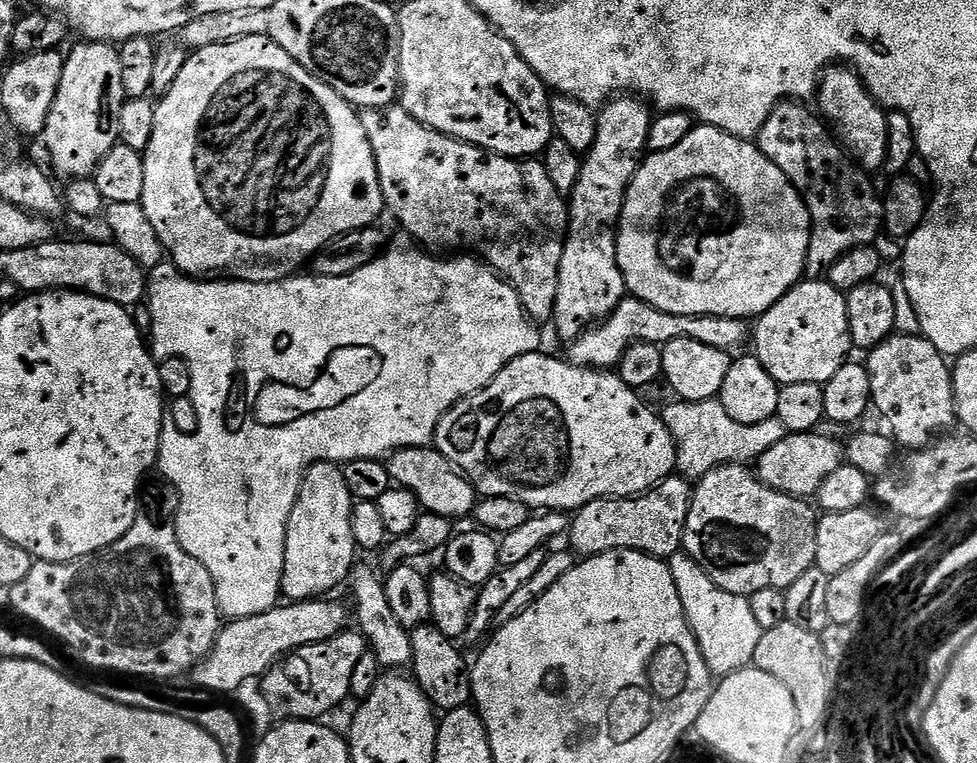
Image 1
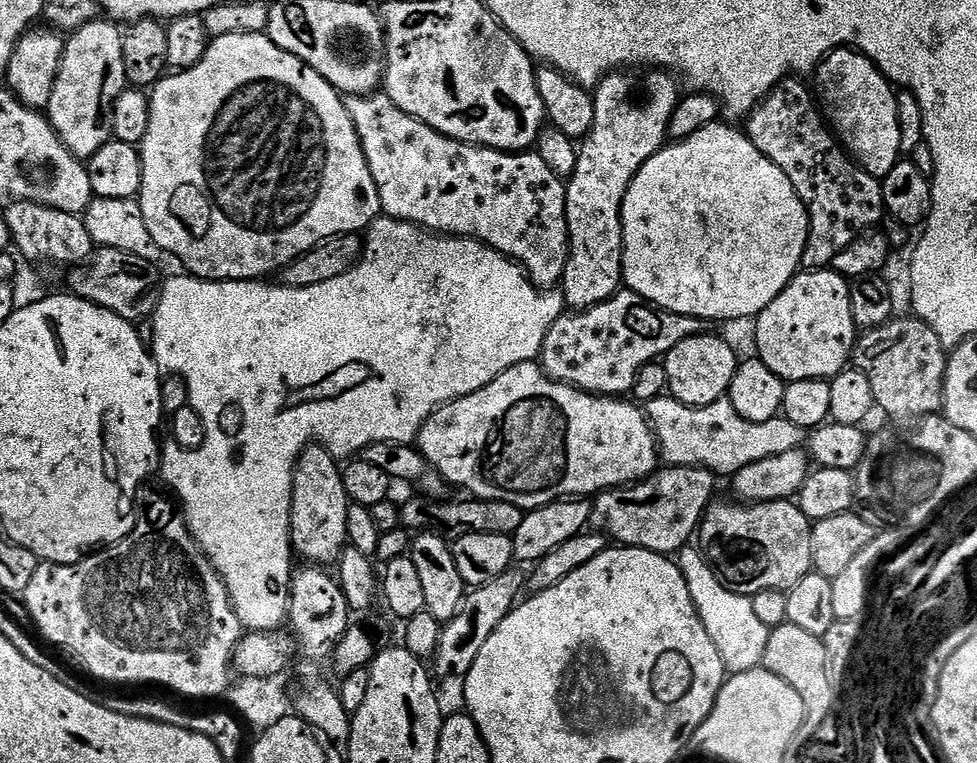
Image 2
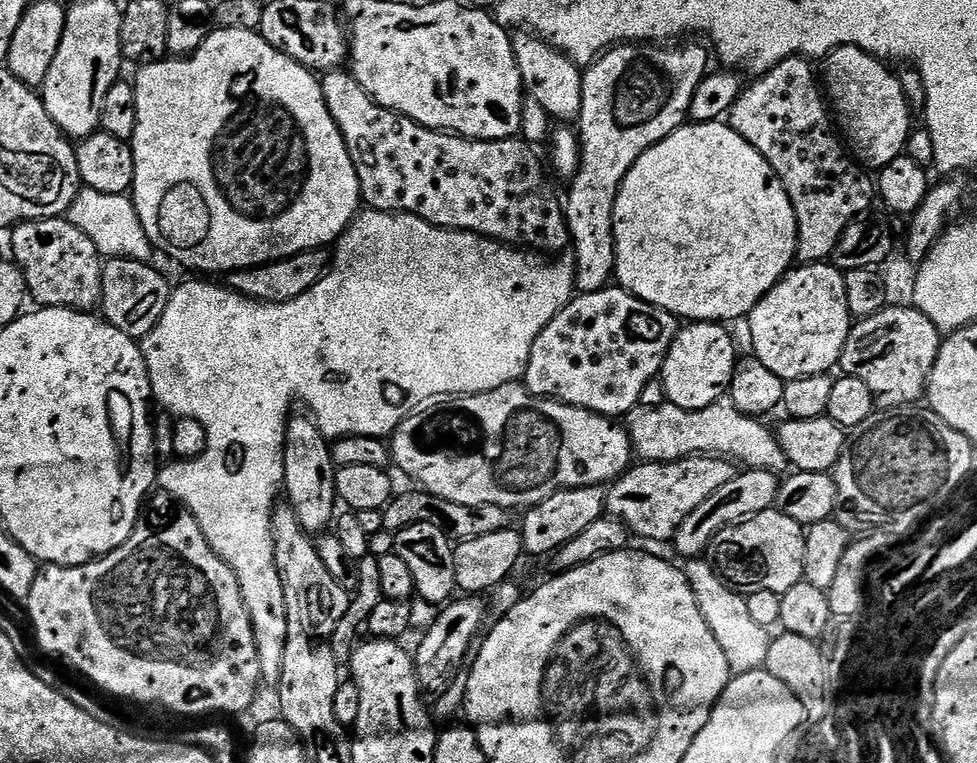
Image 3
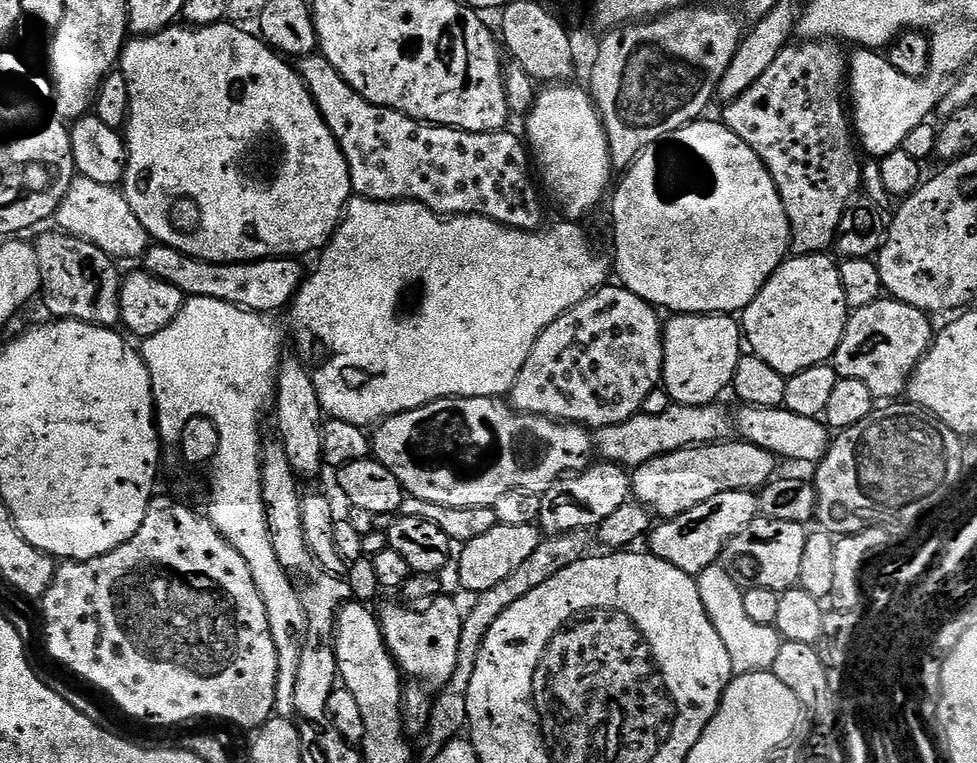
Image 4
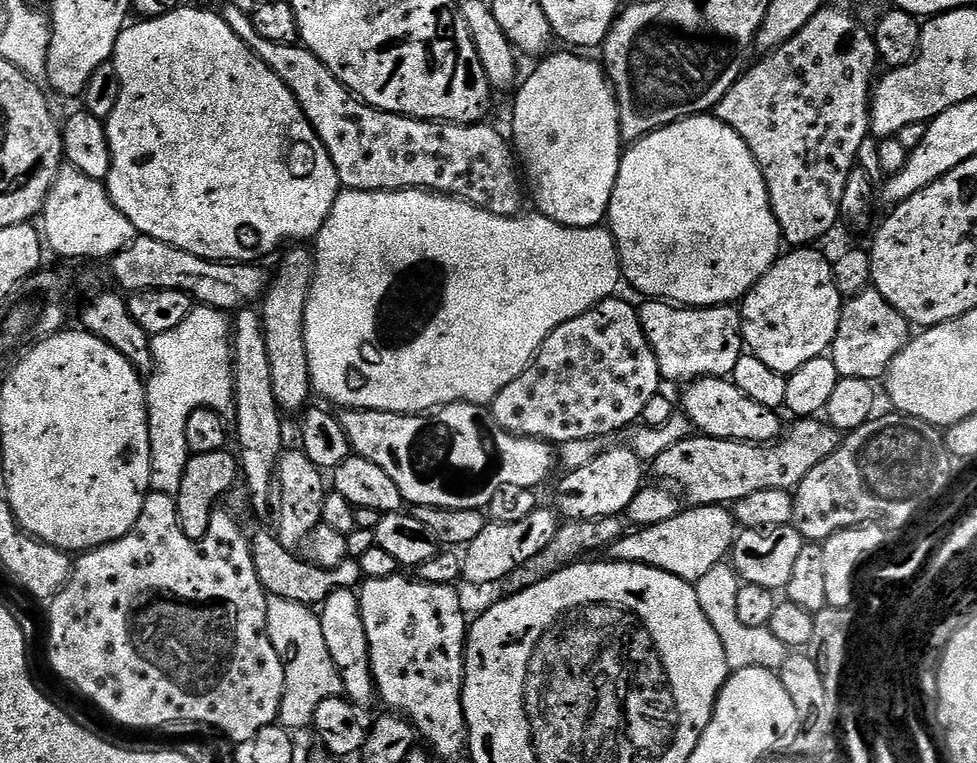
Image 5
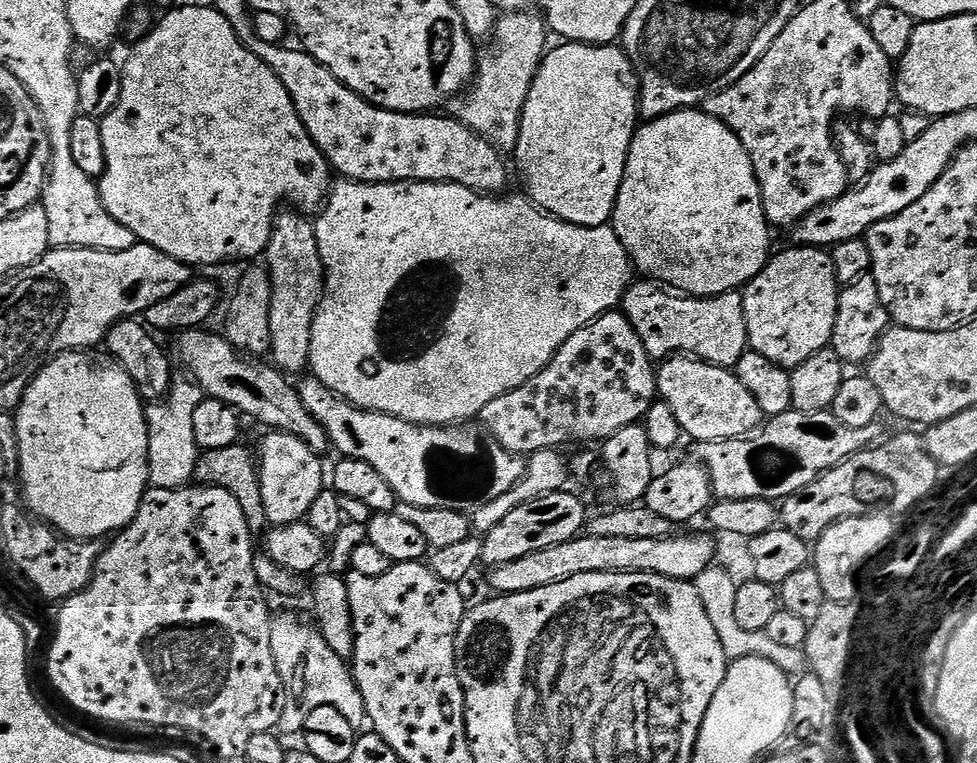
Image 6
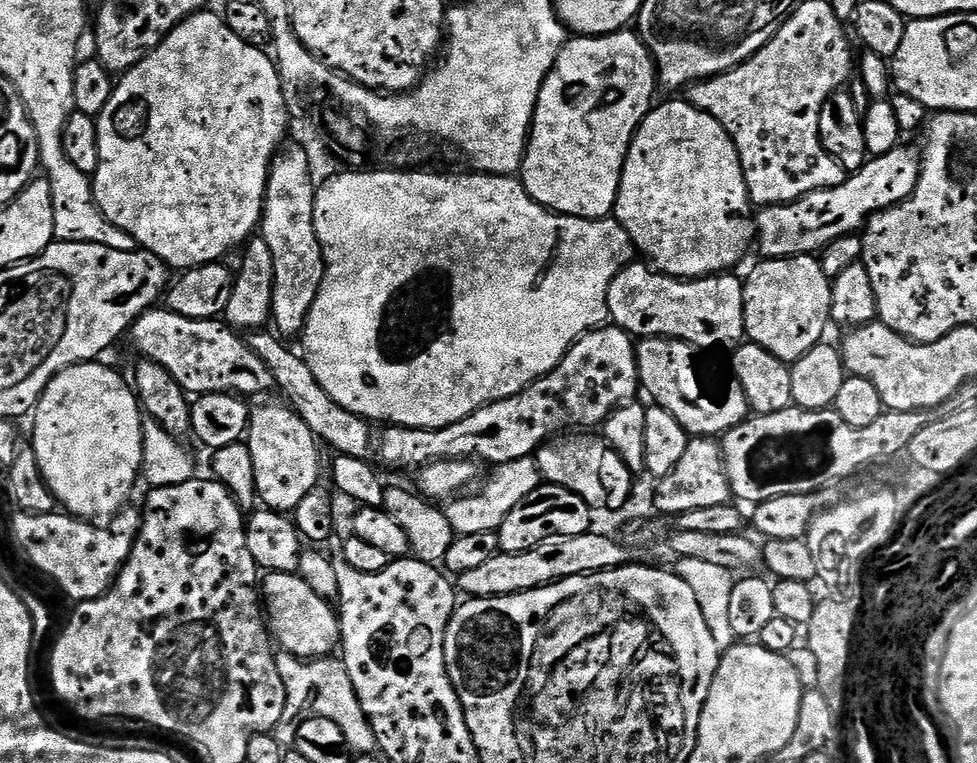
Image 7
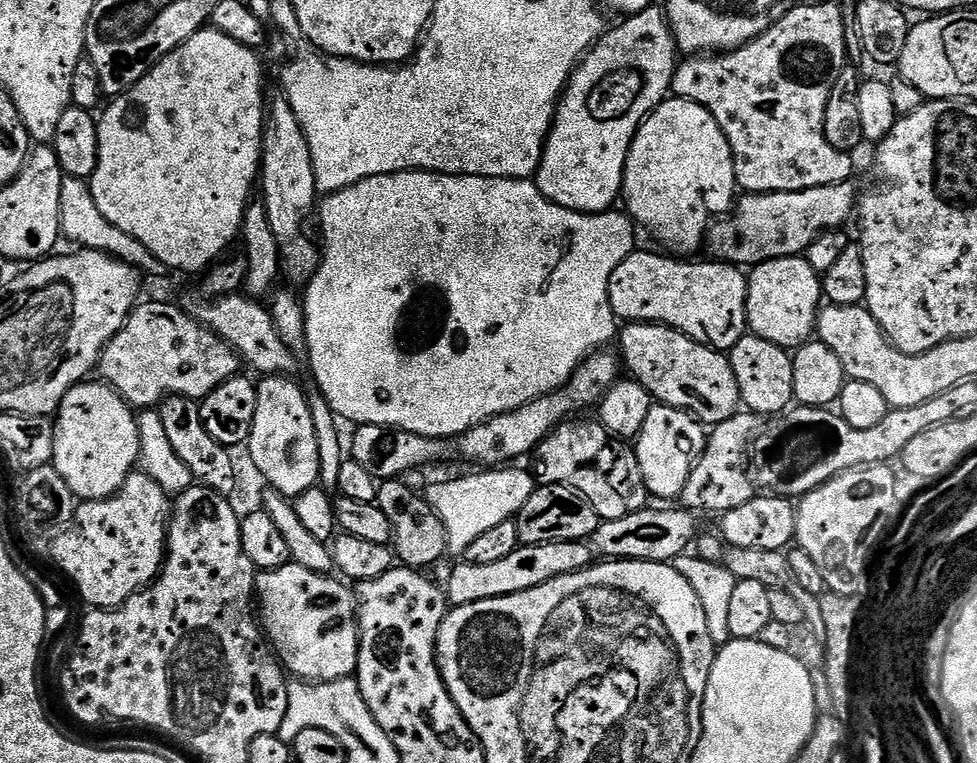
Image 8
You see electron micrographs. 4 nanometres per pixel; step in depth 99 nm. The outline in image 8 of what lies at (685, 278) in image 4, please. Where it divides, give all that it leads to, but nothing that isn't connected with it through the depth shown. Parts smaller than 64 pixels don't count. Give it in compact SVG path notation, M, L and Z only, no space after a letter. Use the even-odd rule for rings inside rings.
M669 98L653 109L637 130L625 160L622 200L628 203L627 215L641 229L649 228L653 238L665 244L669 253L688 258L699 244L701 247L705 243L714 218L731 212L737 199L738 185L730 142L726 134L722 134L718 122L714 122L710 110L679 98Z

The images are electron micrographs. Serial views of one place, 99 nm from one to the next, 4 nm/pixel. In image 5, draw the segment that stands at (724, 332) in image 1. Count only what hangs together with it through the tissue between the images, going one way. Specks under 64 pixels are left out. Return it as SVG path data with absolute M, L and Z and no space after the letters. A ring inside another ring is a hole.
M620 299L604 300L601 304L596 304L590 310L586 310L586 314L582 314L578 318L570 318L570 322L558 326L558 330L550 333L525 372L518 378L514 378L514 382L510 382L510 386L506 386L492 399L490 411L500 428L504 428L514 436L528 436L532 440L546 440L553 446L559 446L572 442L574 439L598 438L599 436L612 438L615 432L622 431L627 424L632 424L635 420L639 421L643 417L646 410L646 402L650 402L650 398L654 398L661 391L662 377L658 370L658 362L656 361L654 350L642 330L642 322L640 321L637 305L635 303L633 305L627 304L626 301Z

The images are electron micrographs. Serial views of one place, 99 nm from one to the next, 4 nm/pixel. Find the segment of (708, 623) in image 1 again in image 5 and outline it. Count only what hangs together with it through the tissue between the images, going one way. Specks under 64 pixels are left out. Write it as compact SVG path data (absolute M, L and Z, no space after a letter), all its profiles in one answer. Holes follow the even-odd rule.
M721 562L714 566L707 574L702 574L700 580L695 581L694 587L698 594L698 606L702 606L702 614L710 618L710 626L714 626L714 634L722 642L722 650L726 650L726 662L732 672L741 672L747 668L761 668L767 672L776 672L786 662L790 655L789 648L766 628L745 626L738 618L738 590L741 579L736 575L736 569L731 563Z

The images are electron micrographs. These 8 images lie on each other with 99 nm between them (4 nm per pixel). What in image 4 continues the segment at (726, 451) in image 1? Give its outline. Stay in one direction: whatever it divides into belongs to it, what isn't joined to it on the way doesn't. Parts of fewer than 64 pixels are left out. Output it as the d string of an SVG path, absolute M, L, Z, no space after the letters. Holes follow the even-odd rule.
M711 404L702 407L686 407L672 405L660 415L636 413L618 426L608 426L593 431L593 447L597 455L605 463L619 464L628 470L653 460L654 457L666 453L677 452L678 449L701 447L725 441L732 432L732 420L720 408L721 405Z

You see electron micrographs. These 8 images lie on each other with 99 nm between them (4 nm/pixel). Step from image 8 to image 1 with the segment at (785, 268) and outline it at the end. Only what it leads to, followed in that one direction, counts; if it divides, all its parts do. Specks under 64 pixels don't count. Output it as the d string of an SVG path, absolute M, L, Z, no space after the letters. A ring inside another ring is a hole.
M824 278L801 279L800 283L795 284L777 304L770 306L770 310L763 312L755 321L754 344L755 340L754 355L762 362L764 369L775 378L777 384L781 386L794 382L814 382L821 386L827 384L849 359L848 352L853 351L850 326L846 318L845 293L839 292Z

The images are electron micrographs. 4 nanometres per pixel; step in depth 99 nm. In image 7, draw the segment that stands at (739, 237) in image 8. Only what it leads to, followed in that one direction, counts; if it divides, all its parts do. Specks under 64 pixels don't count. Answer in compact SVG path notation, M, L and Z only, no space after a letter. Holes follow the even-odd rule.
M901 146L885 156L871 157L862 170L845 178L842 186L811 192L792 204L759 209L754 216L759 255L769 260L780 260L784 256L820 254L830 242L859 233L869 216L910 199L920 180L920 161L917 153L915 156L907 146Z

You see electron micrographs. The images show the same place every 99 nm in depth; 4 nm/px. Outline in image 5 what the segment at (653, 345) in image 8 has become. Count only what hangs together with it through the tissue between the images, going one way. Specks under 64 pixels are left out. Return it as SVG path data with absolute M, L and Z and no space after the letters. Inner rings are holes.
M706 376L702 380L691 381L685 388L688 389L684 392L682 412L697 433L719 440L741 440L743 444L772 444L781 439L781 413L754 402L754 398L746 398L731 379Z

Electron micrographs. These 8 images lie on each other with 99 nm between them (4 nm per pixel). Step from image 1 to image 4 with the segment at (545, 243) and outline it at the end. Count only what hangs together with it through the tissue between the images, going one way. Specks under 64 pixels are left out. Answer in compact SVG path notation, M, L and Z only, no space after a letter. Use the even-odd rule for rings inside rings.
M319 54L303 57L298 71L346 158L352 190L357 197L387 204L411 200L414 204L425 204L438 216L485 216L502 226L523 232L537 231L545 223L544 208L536 193L537 181L532 181L528 173L530 152L520 136L519 140L509 130L463 132L457 128L442 128L439 124L426 124L393 108L371 104L344 81L342 74L330 66L327 58Z

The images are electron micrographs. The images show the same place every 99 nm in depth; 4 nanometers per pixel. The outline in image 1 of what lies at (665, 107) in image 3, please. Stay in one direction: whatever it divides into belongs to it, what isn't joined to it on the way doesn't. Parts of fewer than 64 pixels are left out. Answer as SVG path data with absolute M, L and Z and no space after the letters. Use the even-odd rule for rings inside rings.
M613 98L599 109L594 146L583 157L578 182L573 186L567 201L568 237L564 239L562 262L558 270L558 298L554 302L554 314L551 318L551 323L556 324L556 332L564 342L577 340L597 322L607 318L626 298L624 275L616 257L616 234L628 187L636 173L638 161L645 155L648 147L653 119L653 109L640 98Z

